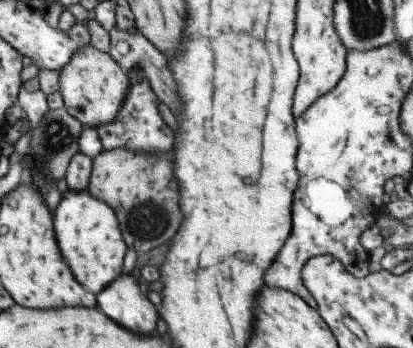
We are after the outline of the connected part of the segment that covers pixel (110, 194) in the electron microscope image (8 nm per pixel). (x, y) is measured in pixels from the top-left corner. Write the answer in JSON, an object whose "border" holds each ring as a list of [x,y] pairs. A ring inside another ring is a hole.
{"border":[[[114,148],[102,150],[92,160],[87,190],[90,192],[90,196],[94,196],[96,200],[102,200],[104,204],[108,204],[112,208],[112,212],[118,220],[122,240],[127,248],[140,252],[140,250],[152,250],[160,244],[166,244],[180,224],[178,194],[176,194],[176,184],[172,184],[168,152],[162,156],[140,156],[134,152],[126,152],[126,148]]]}

